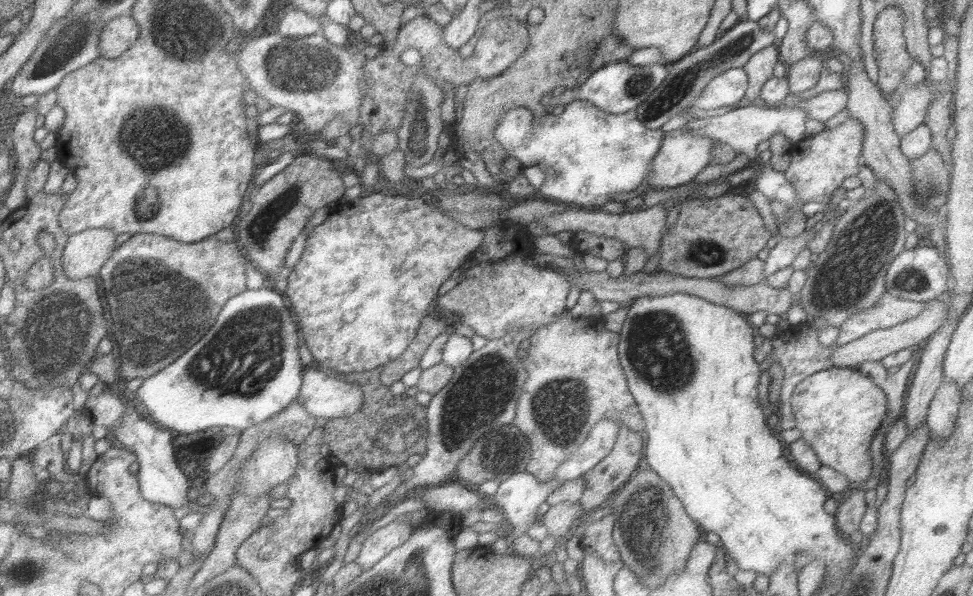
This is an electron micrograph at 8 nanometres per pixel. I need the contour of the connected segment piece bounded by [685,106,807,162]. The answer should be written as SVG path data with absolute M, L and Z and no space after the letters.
M747 106L747 108L737 108L731 112L725 112L721 116L713 116L713 118L701 118L701 120L687 120L685 128L689 128L695 134L705 134L709 138L713 138L715 142L723 142L729 144L737 154L753 158L753 162L757 162L757 154L755 148L759 142L771 138L773 134L783 134L791 146L795 146L797 142L805 140L805 122L807 116L801 110L775 110L775 108L761 108L761 106Z

